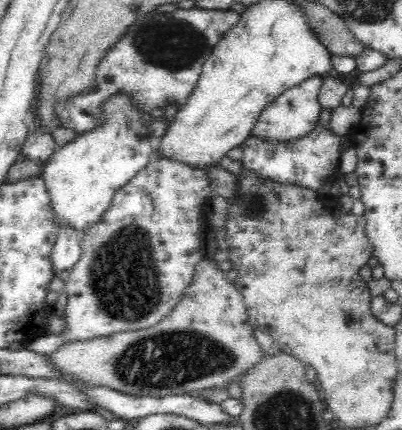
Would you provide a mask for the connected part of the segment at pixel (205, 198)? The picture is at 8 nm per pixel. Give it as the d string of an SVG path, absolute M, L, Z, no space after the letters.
M151 158L130 182L114 192L100 222L82 232L81 253L69 268L64 288L70 299L65 311L70 324L66 336L58 338L46 334L46 338L32 338L25 342L25 348L46 356L66 343L151 328L168 317L190 285L196 266L206 258L200 238L210 228L206 210L215 195L208 169L190 168L176 160Z

